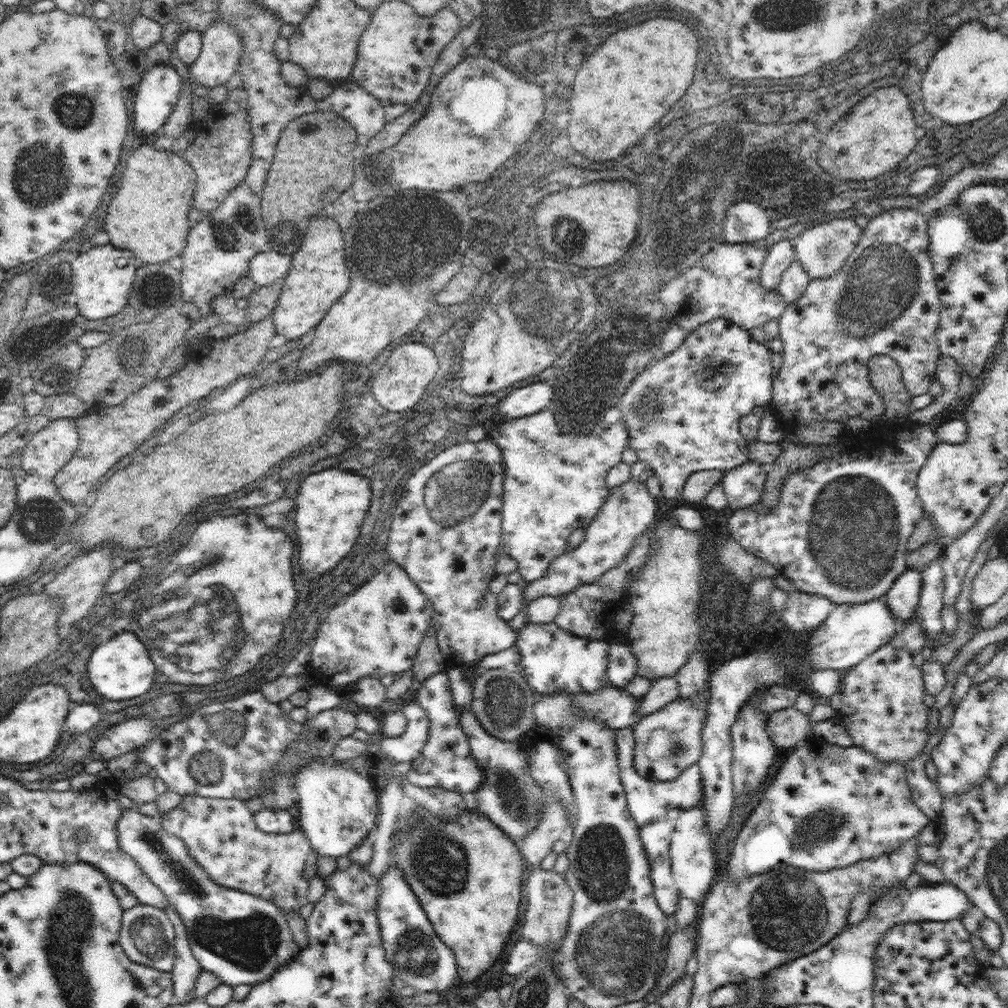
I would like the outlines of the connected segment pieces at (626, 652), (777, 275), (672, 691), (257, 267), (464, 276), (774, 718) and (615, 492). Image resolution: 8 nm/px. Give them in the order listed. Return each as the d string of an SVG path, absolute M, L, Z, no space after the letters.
M616 640L608 642L609 658L607 675L612 685L620 689L626 687L636 676L637 660L630 645L620 644Z
M778 241L768 248L768 254L761 269L761 283L766 290L774 291L778 288L782 274L790 263L796 259L793 242Z
M663 677L652 681L650 691L644 694L638 707L638 718L641 719L652 712L664 708L666 704L679 699L678 682L674 677Z
M276 250L258 252L250 263L249 275L256 287L272 284L286 276L291 267L291 257L278 254Z
M464 266L442 290L437 291L434 300L442 304L462 304L470 298L472 290L478 286L478 280L480 272L474 272L472 268Z
M790 706L767 716L766 734L779 749L791 751L801 741L812 739L813 727L809 716Z
M630 479L616 486L601 504L594 520L585 528L582 542L577 548L552 560L543 578L523 584L523 602L527 604L544 595L559 597L579 584L594 582L607 570L619 565L635 540L649 528L655 527L657 508L650 490L646 490L646 482Z

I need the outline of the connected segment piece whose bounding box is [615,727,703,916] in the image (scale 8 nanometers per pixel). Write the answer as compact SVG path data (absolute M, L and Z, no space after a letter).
M633 727L615 730L619 777L626 793L629 814L639 828L639 835L650 861L655 899L662 912L668 916L676 912L680 895L669 857L671 834L681 812L698 807L703 802L702 779L697 764L689 766L673 781L652 781L641 777L634 768L635 740L632 731Z

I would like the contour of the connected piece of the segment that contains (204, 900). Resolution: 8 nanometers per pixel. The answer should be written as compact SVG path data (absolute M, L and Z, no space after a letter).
M133 806L116 818L115 830L116 841L120 848L134 858L144 874L160 887L169 900L169 904L181 916L186 925L191 951L200 963L202 970L218 976L221 983L229 984L232 987L242 984L250 986L260 984L272 977L274 972L278 972L281 966L284 966L300 952L301 948L294 940L285 915L277 906L253 894L246 894L240 890L216 884L201 868L198 861L189 855L188 847L184 845L184 842L162 827L159 818L146 816L140 812L138 806Z

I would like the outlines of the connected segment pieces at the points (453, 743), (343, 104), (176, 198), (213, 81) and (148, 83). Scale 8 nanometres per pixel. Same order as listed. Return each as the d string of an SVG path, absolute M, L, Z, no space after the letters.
M446 672L431 676L426 681L417 684L415 688L416 701L424 710L429 721L429 738L422 750L421 758L411 762L411 769L407 779L414 785L422 788L445 788L462 794L469 809L477 807L475 792L483 781L484 771L478 761L472 757L472 750L466 735L464 735L458 714L455 712L451 683Z
M352 76L324 101L322 110L334 111L343 119L349 120L356 131L358 146L366 146L387 123L382 103L367 90L364 90Z
M143 143L126 160L120 190L110 202L104 224L110 242L116 244L116 248L132 250L138 260L146 264L180 258L191 230L189 212L193 207L196 185L197 174L182 155L156 150Z
M216 18L201 33L201 53L189 65L190 76L208 90L218 85L226 85L238 70L242 45L237 30Z
M153 64L142 75L137 91L135 92L135 99L133 102L133 128L138 134L143 136L148 134L155 134L165 125L170 113L174 110L176 103L179 101L182 87L180 75L171 64Z

